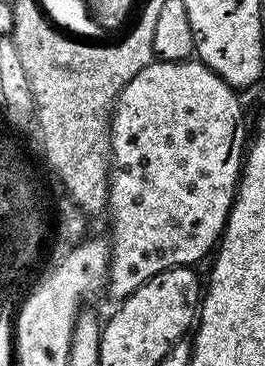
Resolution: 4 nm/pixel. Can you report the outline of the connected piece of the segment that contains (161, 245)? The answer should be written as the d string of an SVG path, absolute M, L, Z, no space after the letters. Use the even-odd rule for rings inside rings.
M191 59L188 61L160 61L153 60L148 67L144 67L144 71L140 71L140 75L136 75L127 85L124 87L124 91L119 95L117 101L114 103L114 111L110 119L110 152L112 154L113 164L110 166L110 180L108 182L108 214L114 220L114 226L111 227L110 233L108 232L108 244L110 247L110 270L106 272L106 284L105 288L110 289L110 293L115 299L121 299L132 295L132 291L136 291L136 287L140 287L144 283L148 283L148 279L152 279L152 275L156 275L160 271L165 269L171 269L177 265L184 265L187 267L197 266L197 261L205 255L209 254L211 250L217 246L222 232L226 230L226 220L230 214L230 204L234 201L234 191L238 187L238 178L242 171L244 164L244 146L248 141L248 129L246 133L246 117L242 114L242 101L239 94L228 83L224 83L224 79L220 79L220 75L216 75L209 67L203 65L201 61L197 59Z

